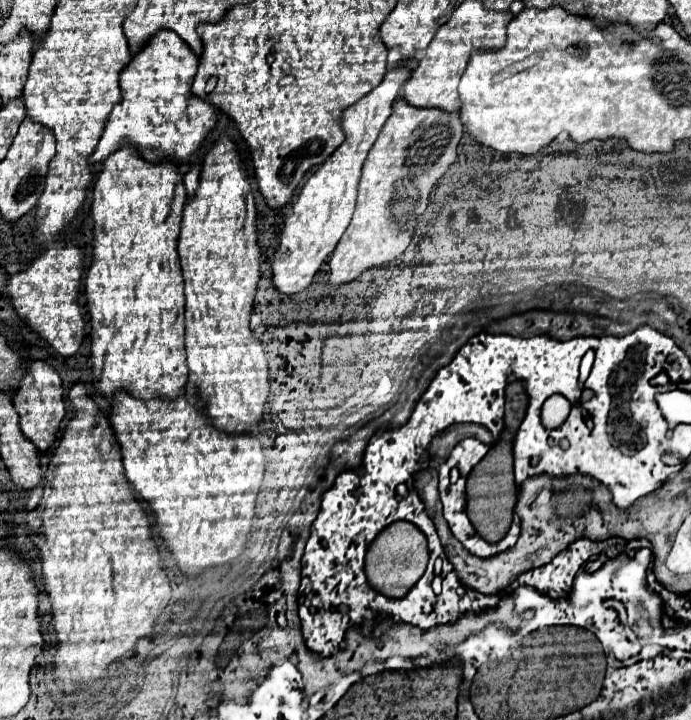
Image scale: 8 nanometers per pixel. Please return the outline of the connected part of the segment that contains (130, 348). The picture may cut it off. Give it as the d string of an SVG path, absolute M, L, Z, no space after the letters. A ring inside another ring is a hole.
M124 143L110 153L94 181L94 255L86 273L84 289L92 319L94 387L106 397L112 397L114 391L124 389L138 399L174 399L188 381L184 353L184 281L176 249L184 201L186 189L180 167L168 159L146 161L140 149L132 143Z

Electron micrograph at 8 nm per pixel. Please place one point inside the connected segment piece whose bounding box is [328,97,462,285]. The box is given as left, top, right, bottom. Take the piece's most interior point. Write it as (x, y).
(396, 181)

